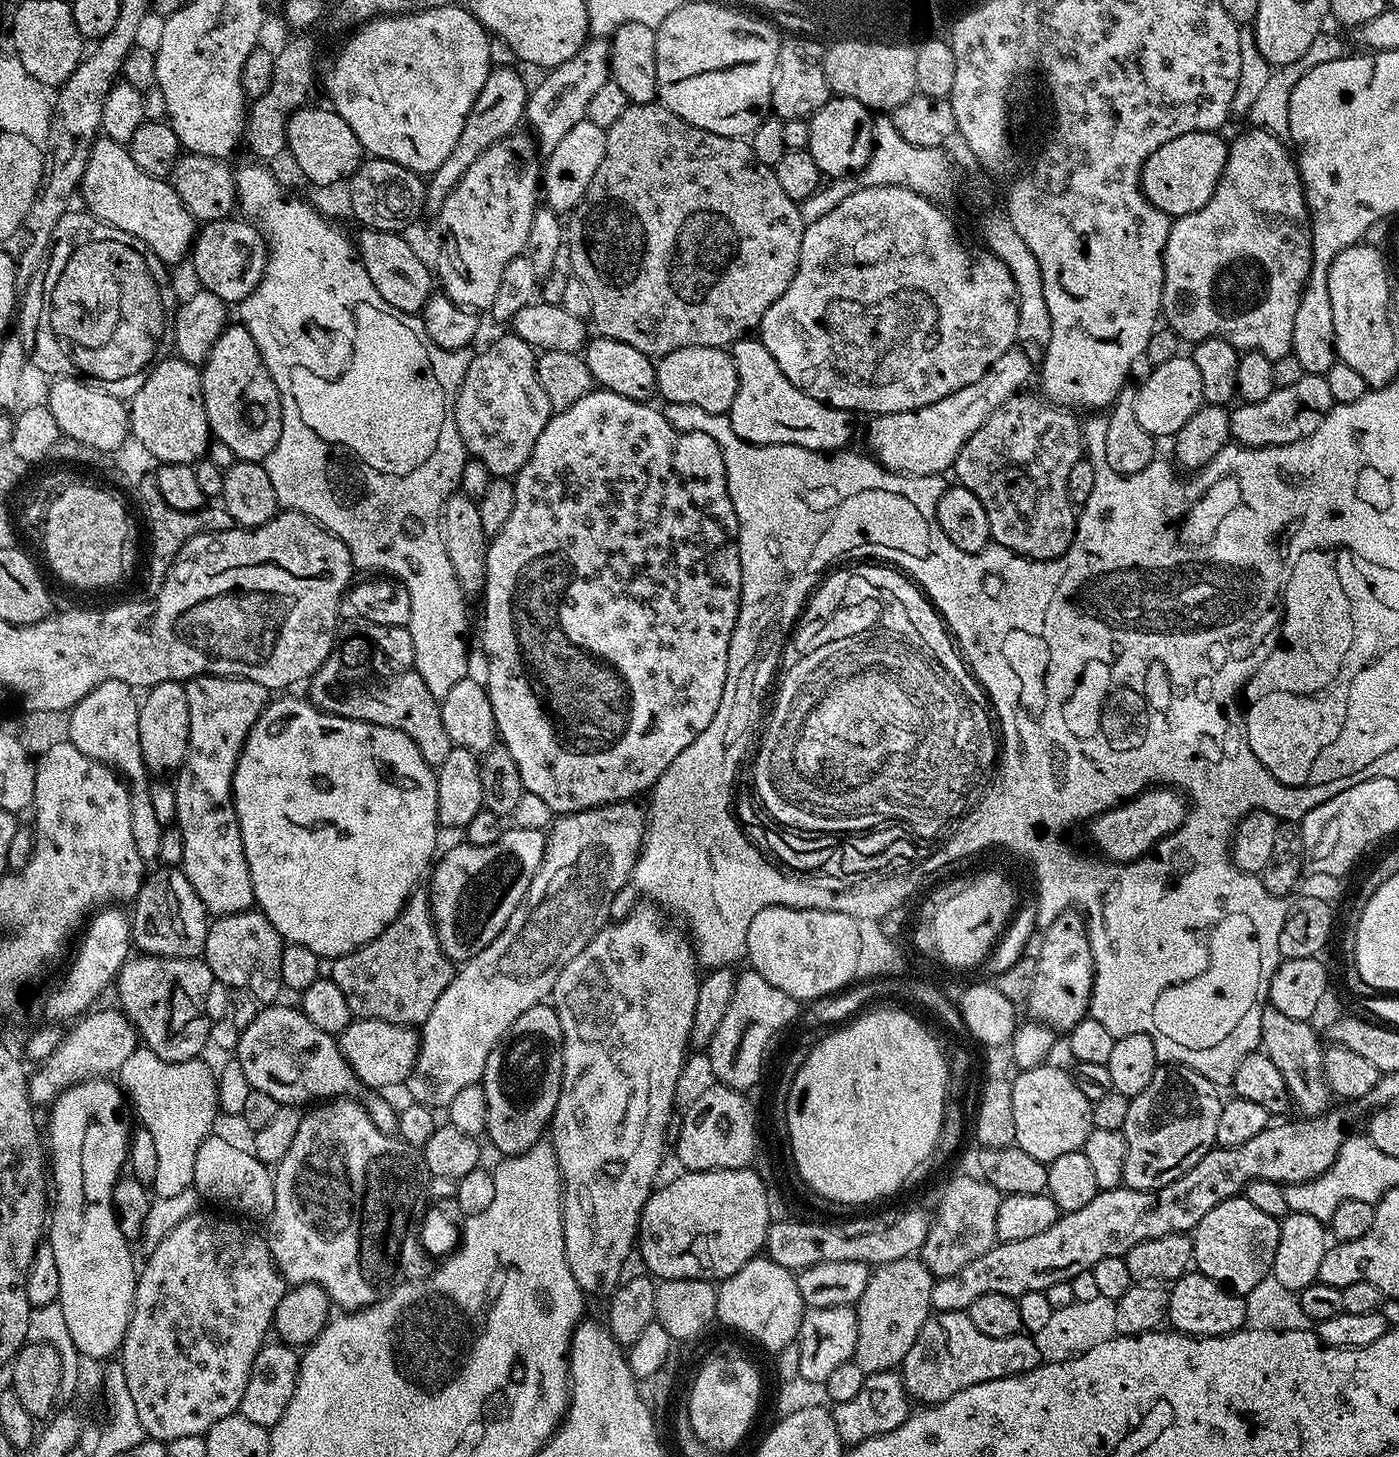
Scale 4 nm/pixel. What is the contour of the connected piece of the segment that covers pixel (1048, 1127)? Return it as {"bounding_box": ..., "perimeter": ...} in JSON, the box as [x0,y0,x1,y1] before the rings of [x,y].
{"bounding_box":[1012,1063,1093,1165],"perimeter":[[[1050,1063],[1017,1071],[1012,1080],[1015,1147],[1026,1150],[1030,1158],[1038,1158],[1038,1162],[1047,1165],[1054,1158],[1062,1158],[1062,1154],[1081,1151],[1093,1129],[1092,1104],[1086,1094],[1078,1090],[1071,1071],[1063,1072]]]}

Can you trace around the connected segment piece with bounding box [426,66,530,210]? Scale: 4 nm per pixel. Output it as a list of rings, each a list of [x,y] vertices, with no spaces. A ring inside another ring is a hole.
[[[496,66],[489,71],[486,82],[482,82],[482,90],[466,118],[466,126],[462,126],[462,134],[458,137],[454,150],[450,150],[446,162],[442,162],[442,166],[438,166],[438,170],[431,173],[427,181],[426,204],[429,209],[439,210],[450,190],[456,187],[462,174],[470,170],[474,160],[494,142],[511,135],[521,127],[528,110],[529,91],[529,85],[524,85],[523,78],[514,69]]]

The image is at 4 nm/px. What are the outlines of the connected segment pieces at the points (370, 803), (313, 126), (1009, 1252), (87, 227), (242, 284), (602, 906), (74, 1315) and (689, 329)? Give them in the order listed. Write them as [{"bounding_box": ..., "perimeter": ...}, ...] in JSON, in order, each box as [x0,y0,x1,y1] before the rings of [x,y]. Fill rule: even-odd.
[{"bounding_box":[232,694,438,958],"perimeter":[[[284,694],[281,700],[273,699],[264,707],[258,722],[250,730],[244,748],[234,770],[232,801],[236,807],[238,826],[242,834],[242,846],[246,850],[246,862],[250,870],[250,882],[254,886],[259,911],[290,944],[301,944],[306,950],[314,950],[322,958],[345,956],[369,944],[404,908],[409,896],[417,891],[420,875],[429,871],[436,852],[438,833],[438,786],[433,765],[422,758],[418,746],[402,730],[378,726],[361,720],[335,716],[317,708],[311,700]]]},{"bounding_box":[287,107,366,188],"perimeter":[[[302,107],[288,118],[287,155],[292,155],[293,162],[310,183],[320,188],[328,188],[331,184],[343,185],[360,169],[366,156],[364,147],[358,142],[354,130],[350,130],[350,126],[346,126],[344,119],[331,107],[312,107]]]},{"bounding_box":[930,1110,1348,1312],"perimeter":[[[1329,1110],[1322,1116],[1314,1116],[1311,1118],[1295,1118],[1289,1124],[1280,1124],[1284,1122],[1273,1123],[1266,1130],[1262,1130],[1262,1134],[1257,1134],[1255,1138],[1250,1138],[1250,1142],[1242,1142],[1242,1146],[1230,1146],[1229,1148],[1221,1148],[1219,1146],[1211,1148],[1203,1158],[1194,1166],[1190,1166],[1190,1170],[1186,1170],[1186,1174],[1182,1174],[1182,1178],[1178,1178],[1174,1182],[1170,1182],[1166,1186],[1157,1188],[1155,1192],[1150,1190],[1134,1190],[1133,1188],[1119,1187],[1106,1188],[1096,1193],[1095,1198],[1086,1206],[1082,1206],[1082,1210],[1074,1210],[1073,1212],[1065,1212],[1057,1218],[1054,1226],[1050,1226],[1050,1230],[1042,1230],[1042,1234],[1034,1234],[1034,1238],[1022,1238],[1018,1242],[997,1242],[990,1251],[982,1254],[982,1258],[974,1258],[974,1262],[970,1262],[970,1266],[962,1266],[962,1270],[958,1270],[958,1274],[950,1274],[949,1276],[939,1277],[933,1283],[932,1293],[930,1294],[930,1302],[932,1303],[932,1312],[963,1312],[970,1306],[970,1302],[974,1302],[974,1298],[978,1298],[982,1294],[1006,1294],[1019,1298],[1027,1292],[1045,1292],[1050,1286],[1054,1286],[1063,1280],[1072,1281],[1074,1277],[1083,1272],[1090,1272],[1095,1264],[1102,1262],[1102,1258],[1114,1258],[1115,1256],[1123,1256],[1127,1254],[1134,1246],[1138,1246],[1138,1242],[1146,1242],[1150,1238],[1162,1238],[1162,1234],[1170,1234],[1171,1232],[1191,1233],[1198,1226],[1198,1222],[1202,1222],[1202,1218],[1206,1218],[1206,1214],[1210,1214],[1210,1210],[1214,1210],[1214,1206],[1218,1206],[1218,1202],[1226,1202],[1230,1198],[1241,1195],[1244,1188],[1251,1180],[1264,1179],[1274,1182],[1281,1186],[1289,1184],[1301,1184],[1307,1180],[1318,1178],[1328,1169],[1334,1162],[1334,1158],[1338,1154],[1338,1150],[1342,1146],[1342,1142],[1346,1138],[1344,1127],[1348,1124],[1348,1116],[1344,1112],[1335,1112]]]},{"bounding_box":[30,210,178,398],"perimeter":[[[70,210],[58,222],[56,229],[60,231],[60,238],[53,240],[51,247],[56,252],[56,260],[46,260],[46,263],[52,267],[52,276],[45,276],[48,280],[48,292],[52,292],[52,312],[48,312],[48,316],[44,316],[44,320],[48,320],[48,324],[44,324],[44,328],[40,328],[40,344],[34,344],[30,350],[31,363],[33,365],[37,364],[42,371],[49,372],[49,377],[74,376],[77,380],[88,381],[95,388],[106,390],[106,394],[131,398],[135,392],[142,390],[142,382],[146,382],[146,378],[150,378],[154,366],[158,366],[163,360],[169,359],[174,352],[174,322],[176,321],[178,299],[176,300],[176,292],[172,289],[172,280],[168,277],[169,269],[164,261],[158,258],[158,254],[154,254],[154,250],[150,250],[150,246],[146,246],[146,242],[142,242],[106,222],[97,220],[95,216],[87,211],[76,212],[76,210]],[[72,232],[76,232],[80,241],[69,238]]]},{"bounding_box":[190,219,268,305],"perimeter":[[[247,219],[209,220],[196,233],[190,253],[192,268],[200,279],[199,287],[218,294],[225,304],[239,305],[260,284],[268,265],[268,241],[255,223]],[[247,222],[249,224],[247,224]]]},{"bounding_box":[406,799,646,1110],"perimeter":[[[635,799],[620,800],[616,804],[603,804],[597,808],[587,808],[581,812],[566,812],[553,819],[547,829],[544,841],[544,861],[541,862],[540,869],[534,874],[534,878],[528,887],[528,893],[524,895],[522,902],[518,902],[514,914],[510,914],[510,922],[506,922],[506,926],[500,931],[498,938],[494,938],[494,942],[490,942],[490,946],[486,946],[474,958],[465,960],[459,965],[458,971],[452,977],[450,986],[446,986],[446,990],[442,990],[438,1002],[434,1002],[434,1010],[430,1010],[430,1014],[425,1018],[422,1027],[419,1029],[420,1049],[418,1050],[418,1058],[406,1081],[406,1089],[408,1088],[409,1094],[412,1095],[409,1097],[415,1103],[425,1104],[427,1108],[433,1110],[444,1110],[447,1109],[450,1102],[454,1102],[454,1094],[458,1094],[458,1090],[462,1090],[471,1084],[480,1084],[483,1081],[486,1062],[490,1058],[490,1054],[504,1039],[504,1035],[510,1030],[512,1023],[522,1014],[526,1014],[526,1010],[530,1010],[530,1006],[543,1004],[551,997],[554,982],[560,971],[566,966],[566,962],[570,962],[570,958],[582,954],[582,950],[586,950],[586,946],[594,938],[594,934],[598,934],[600,929],[609,923],[614,898],[618,894],[618,890],[622,890],[624,883],[632,879],[632,868],[636,865],[636,859],[640,856],[641,848],[644,847],[646,812],[643,807],[639,808],[636,803]]]},{"bounding_box":[46,1078,138,1360],"perimeter":[[[84,1078],[79,1082],[67,1087],[57,1096],[50,1105],[52,1112],[48,1116],[48,1132],[46,1128],[46,1144],[50,1149],[50,1184],[54,1189],[54,1207],[50,1212],[50,1223],[46,1228],[47,1243],[52,1245],[54,1250],[54,1260],[58,1262],[58,1278],[62,1281],[60,1287],[60,1299],[58,1301],[66,1314],[66,1324],[70,1326],[70,1338],[74,1338],[74,1346],[80,1351],[81,1357],[92,1360],[104,1360],[115,1357],[119,1353],[120,1345],[124,1342],[124,1335],[128,1329],[128,1323],[132,1317],[132,1307],[134,1306],[134,1294],[136,1293],[136,1277],[138,1275],[138,1264],[132,1261],[130,1241],[122,1234],[122,1230],[116,1221],[116,1207],[112,1205],[116,1181],[121,1179],[128,1161],[130,1127],[128,1120],[124,1117],[124,1102],[126,1106],[126,1096],[121,1085],[112,1078]]]},{"bounding_box":[566,103,805,358],"perimeter":[[[662,103],[629,104],[614,126],[607,130],[606,154],[602,154],[602,166],[598,166],[598,174],[590,182],[582,202],[571,213],[566,224],[566,260],[570,265],[571,275],[586,282],[594,301],[594,310],[590,320],[595,331],[602,336],[609,336],[618,342],[626,342],[626,346],[634,346],[634,350],[642,350],[642,354],[659,358],[674,350],[682,350],[686,346],[710,346],[727,349],[736,340],[745,339],[751,330],[759,329],[762,318],[778,298],[790,286],[794,274],[798,270],[802,238],[805,222],[800,213],[800,204],[791,200],[782,191],[776,177],[776,169],[766,162],[758,162],[751,143],[747,139],[722,134],[710,134],[710,130],[702,130],[674,114]]]}]

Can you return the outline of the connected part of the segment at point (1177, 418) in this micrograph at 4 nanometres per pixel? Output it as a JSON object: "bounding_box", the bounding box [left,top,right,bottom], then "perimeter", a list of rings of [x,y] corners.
{"bounding_box":[1134,354,1204,438],"perimeter":[[[1181,354],[1170,358],[1170,362],[1162,362],[1151,369],[1152,373],[1136,388],[1134,414],[1138,414],[1138,423],[1153,438],[1160,436],[1175,437],[1186,422],[1204,403],[1202,394],[1202,378],[1198,374],[1198,366],[1194,366],[1191,355]]]}

